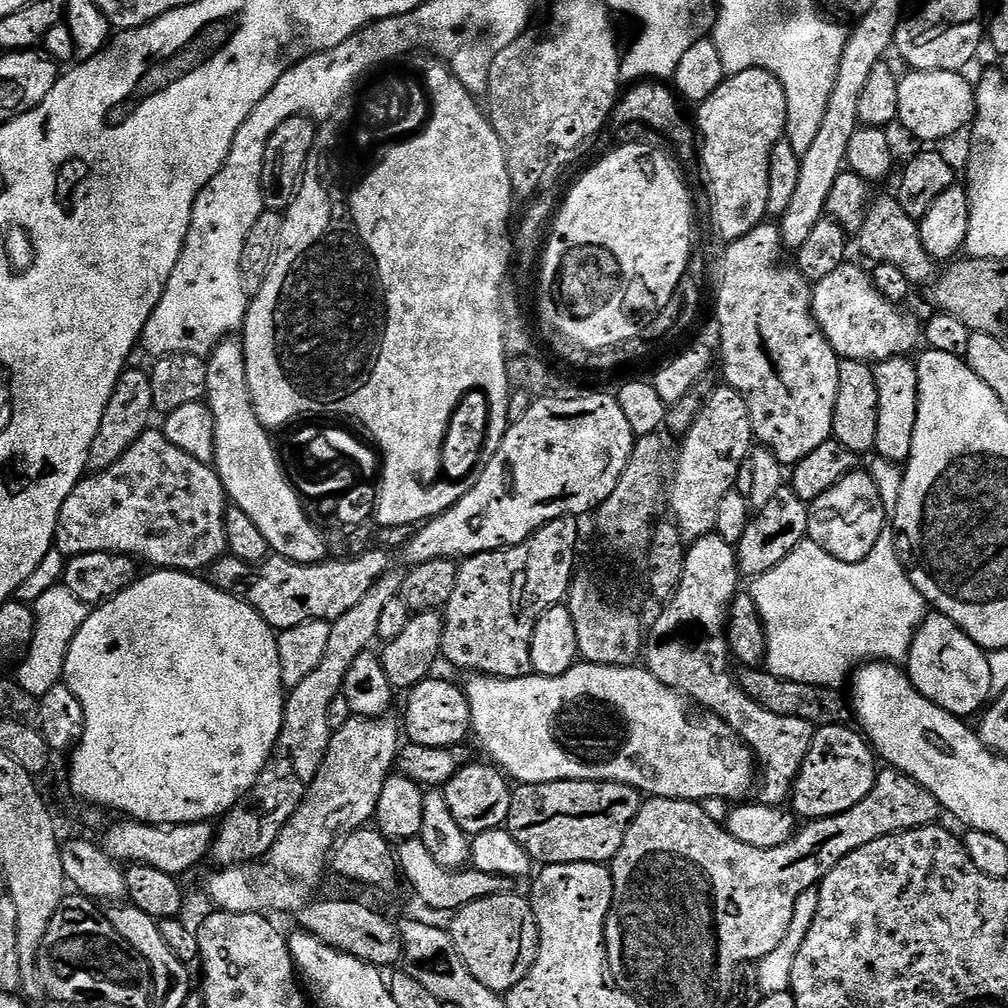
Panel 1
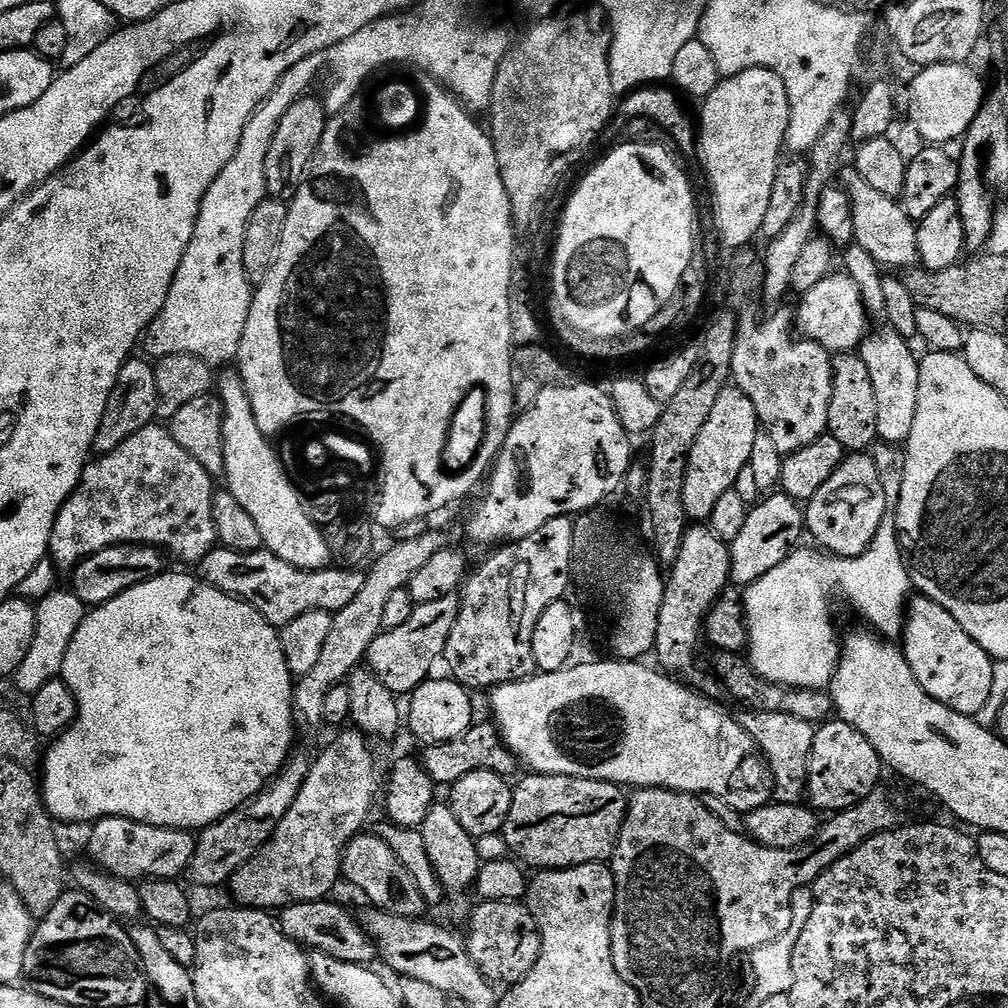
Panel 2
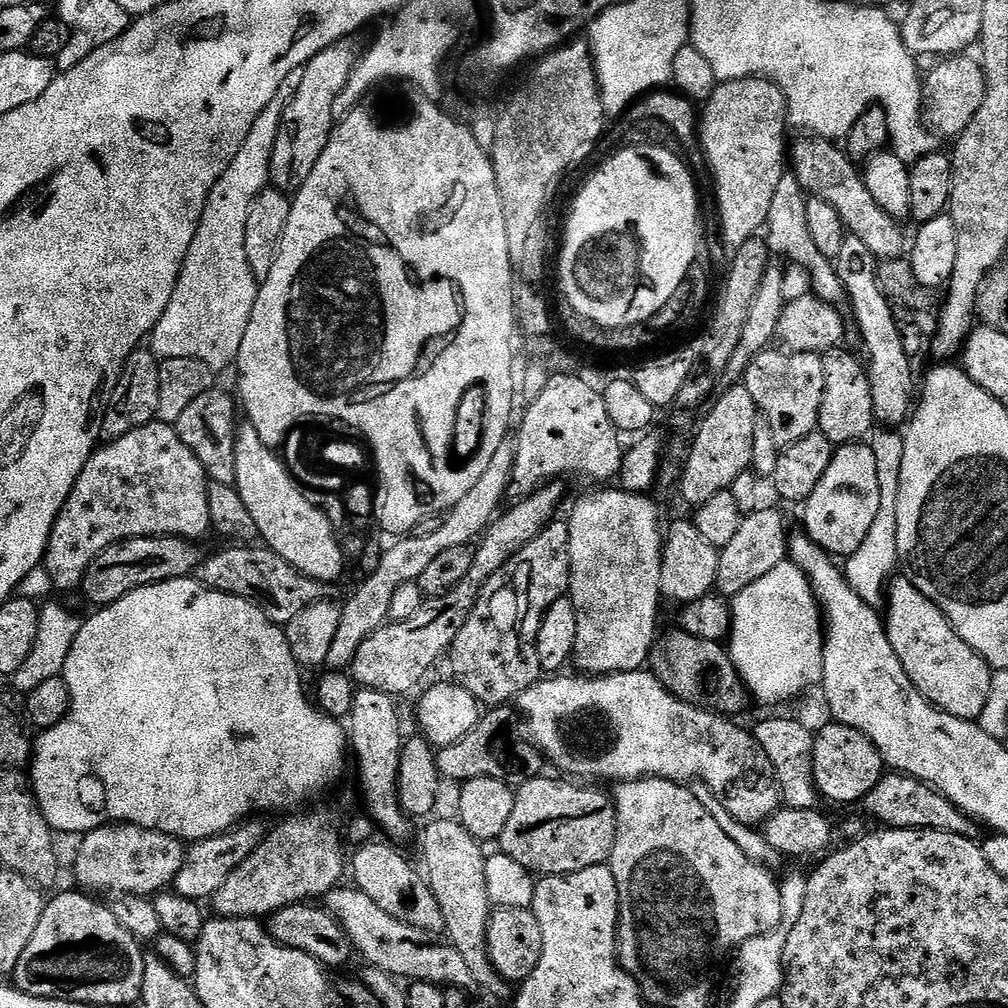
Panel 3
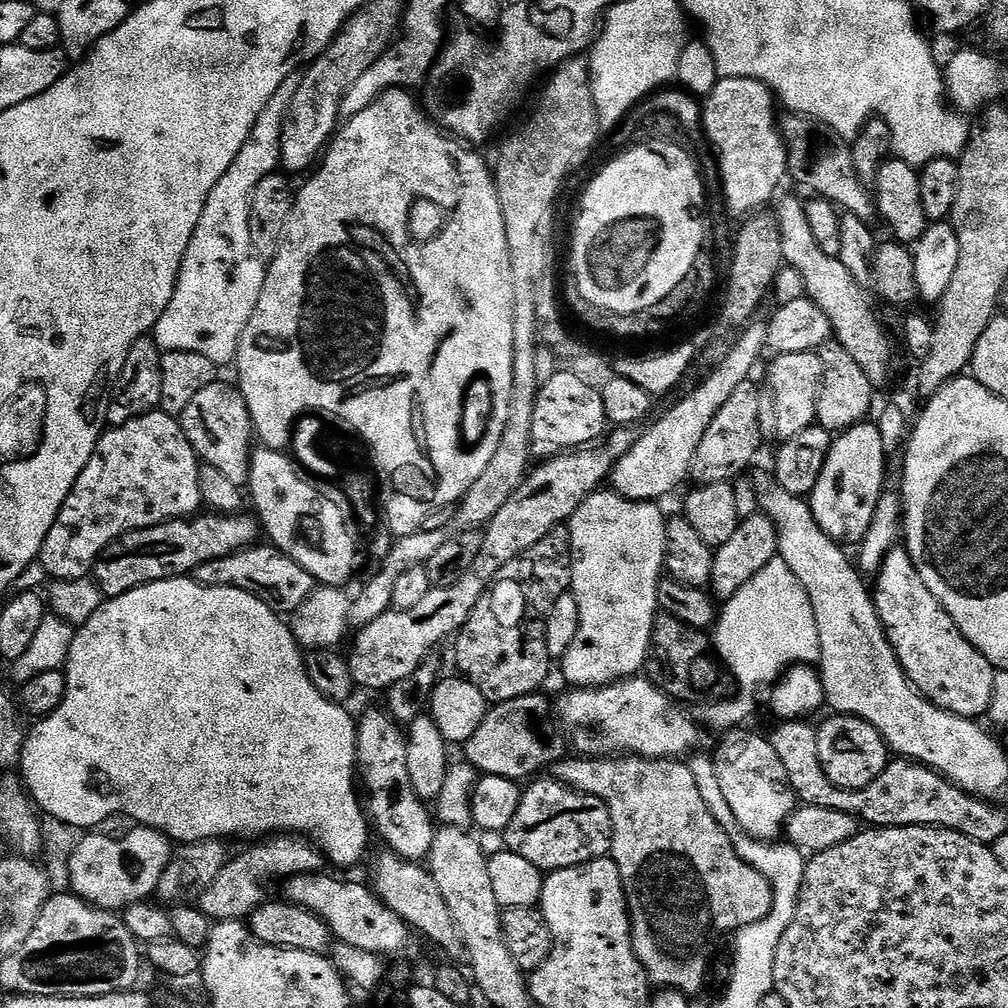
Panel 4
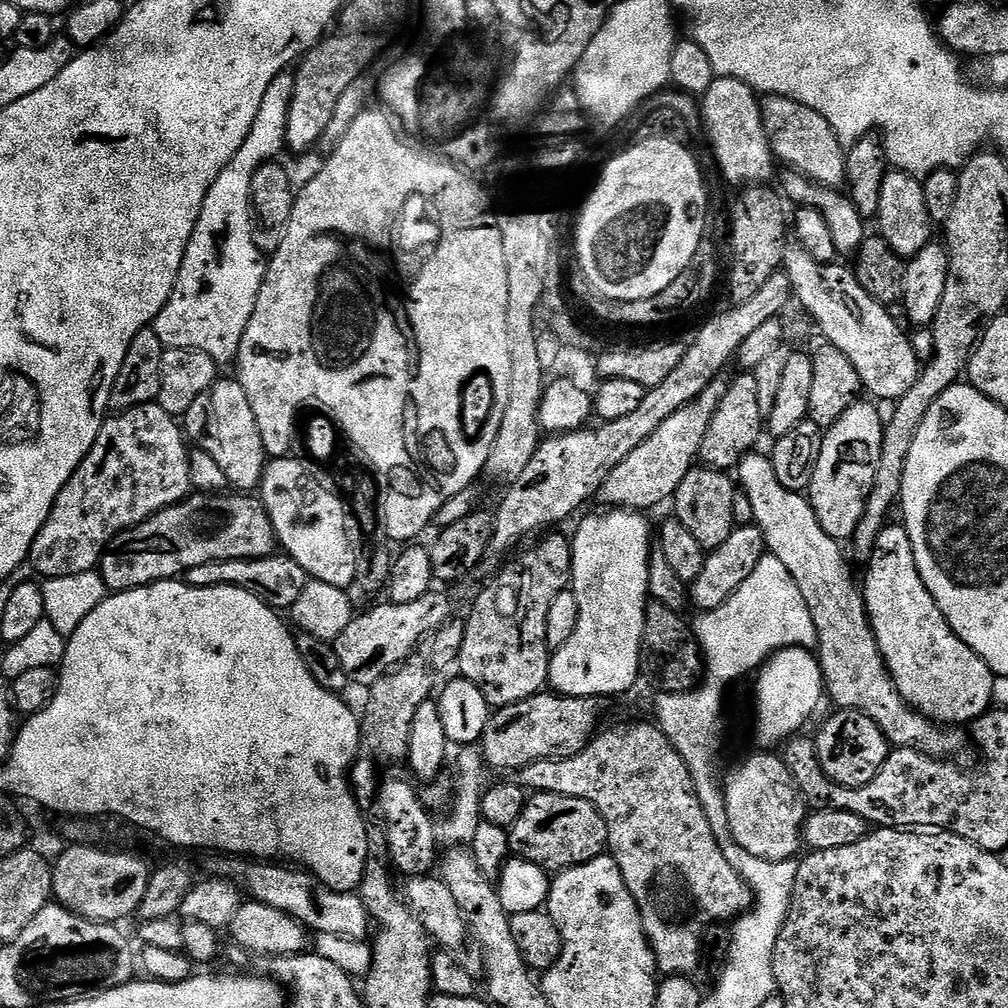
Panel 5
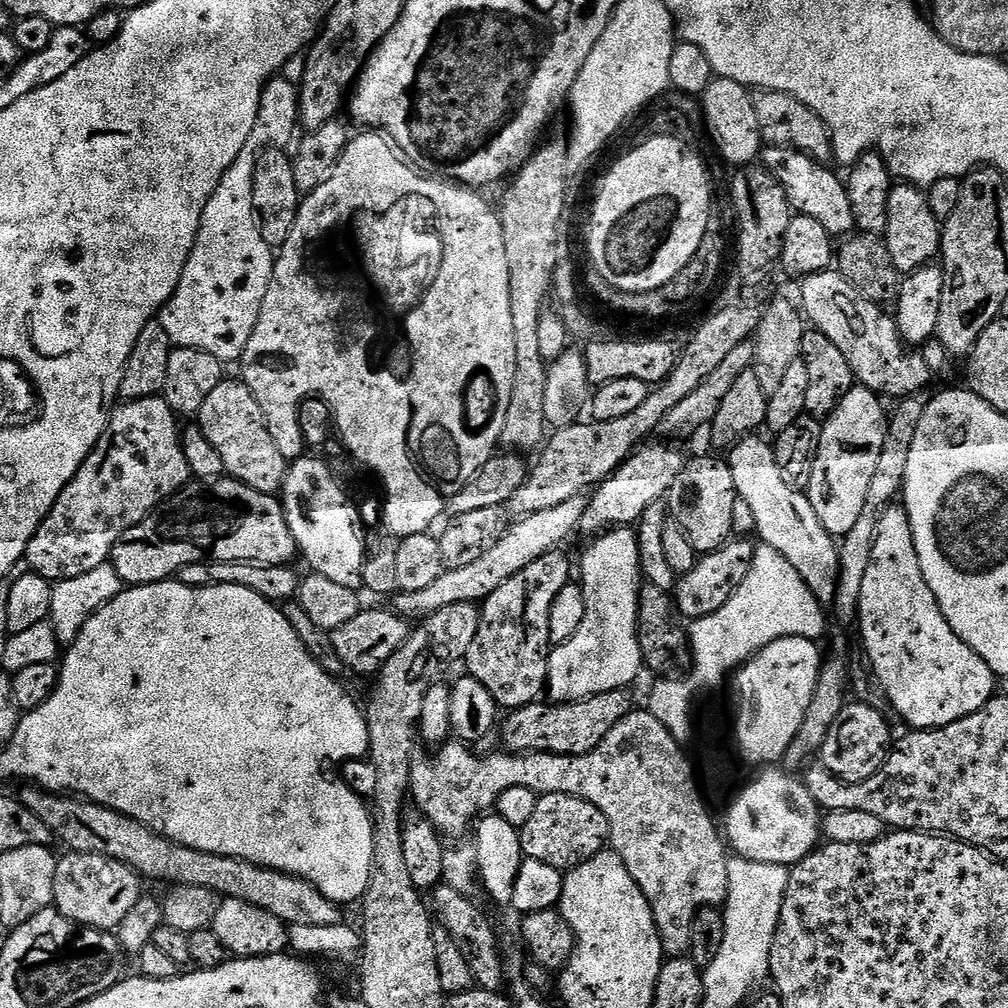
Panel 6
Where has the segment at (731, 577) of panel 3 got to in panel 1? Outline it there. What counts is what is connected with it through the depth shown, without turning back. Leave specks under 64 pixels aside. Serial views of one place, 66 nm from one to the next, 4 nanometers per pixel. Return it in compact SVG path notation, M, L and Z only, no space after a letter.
M791 487L780 488L778 494L774 494L774 499L749 519L746 534L742 534L739 544L735 545L741 577L761 576L786 559L808 535L808 510L809 505L798 498Z

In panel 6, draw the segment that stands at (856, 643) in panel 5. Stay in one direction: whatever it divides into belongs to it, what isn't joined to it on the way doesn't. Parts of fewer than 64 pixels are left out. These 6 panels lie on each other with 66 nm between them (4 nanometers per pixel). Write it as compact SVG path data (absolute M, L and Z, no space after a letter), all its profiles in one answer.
M756 434L745 436L727 453L726 459L734 474L736 495L742 502L748 503L754 513L755 535L760 536L763 543L774 546L774 550L778 550L778 554L782 554L782 558L786 558L786 562L802 574L802 582L810 586L821 605L831 605L836 598L836 583L840 577L837 541L825 530L822 522L818 522L818 514L814 514L814 506L810 506L807 495L786 486L778 470L775 447L758 437Z

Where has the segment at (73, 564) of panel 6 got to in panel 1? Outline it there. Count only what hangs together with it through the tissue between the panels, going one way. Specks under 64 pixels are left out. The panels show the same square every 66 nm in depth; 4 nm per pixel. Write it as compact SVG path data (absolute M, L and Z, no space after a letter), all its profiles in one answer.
M149 430L134 441L130 450L126 450L126 454L122 454L114 466L105 472L85 475L78 486L74 486L70 498L62 502L62 510L58 514L54 548L64 558L95 552L116 552L140 562L145 560L152 564L148 566L156 570L200 574L228 552L224 515L229 507L228 494L212 464L198 462L198 458L190 458L190 454L178 450L174 442L164 437L163 431Z

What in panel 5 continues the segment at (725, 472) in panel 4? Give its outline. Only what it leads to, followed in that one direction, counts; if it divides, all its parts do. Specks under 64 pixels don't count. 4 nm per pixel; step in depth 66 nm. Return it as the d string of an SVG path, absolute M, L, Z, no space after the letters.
M740 374L735 381L729 383L722 402L718 402L718 410L714 410L714 418L710 418L710 426L706 426L706 438L702 438L699 463L706 468L732 470L739 465L743 456L757 447L760 431L766 428L766 417L758 406L758 382L755 375Z

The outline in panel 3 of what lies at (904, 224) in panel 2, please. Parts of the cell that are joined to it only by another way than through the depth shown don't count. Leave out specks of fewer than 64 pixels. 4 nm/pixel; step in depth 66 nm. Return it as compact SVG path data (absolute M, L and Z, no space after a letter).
M800 134L790 144L790 168L809 196L817 196L830 202L844 219L844 225L851 235L862 238L871 252L881 260L894 260L906 252L901 221L891 216L874 200L874 194L866 190L861 169L857 161L848 157L847 151L837 141L815 134Z

